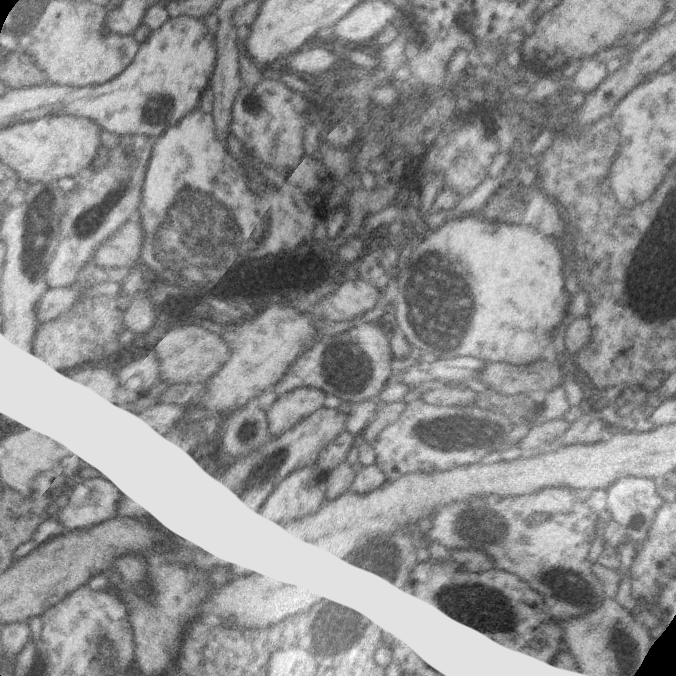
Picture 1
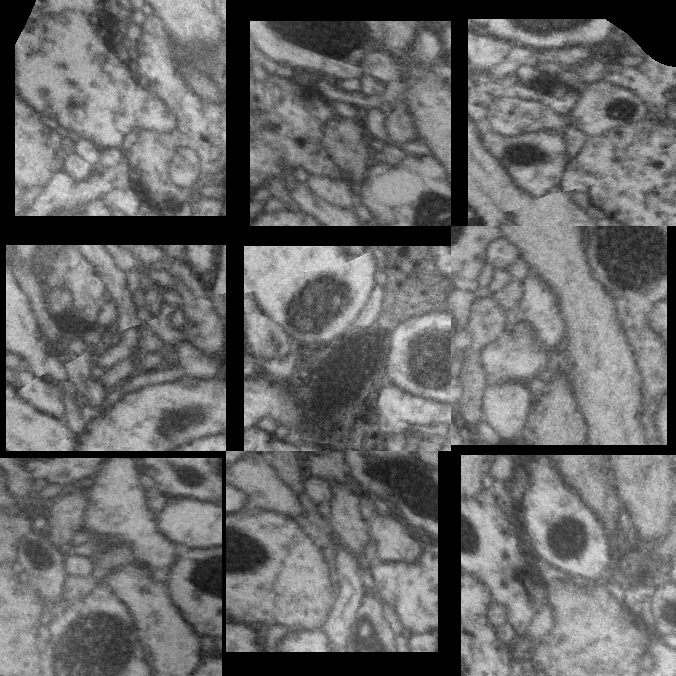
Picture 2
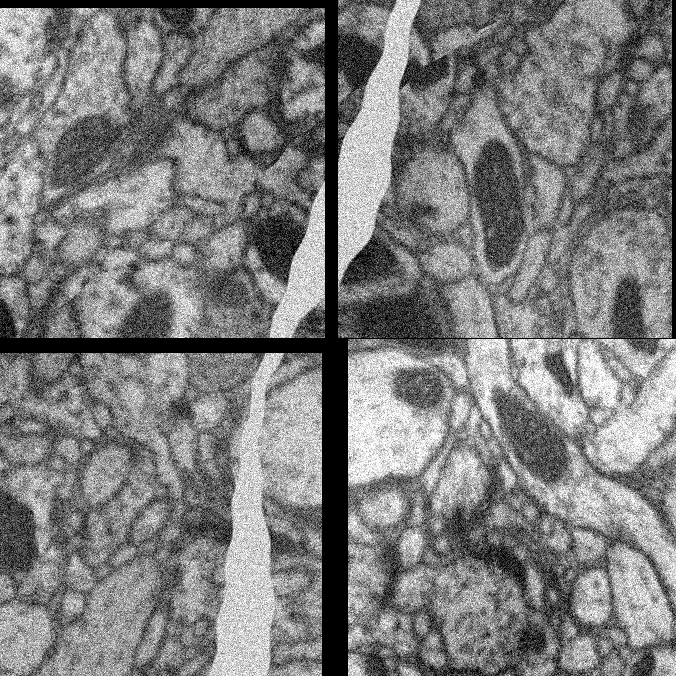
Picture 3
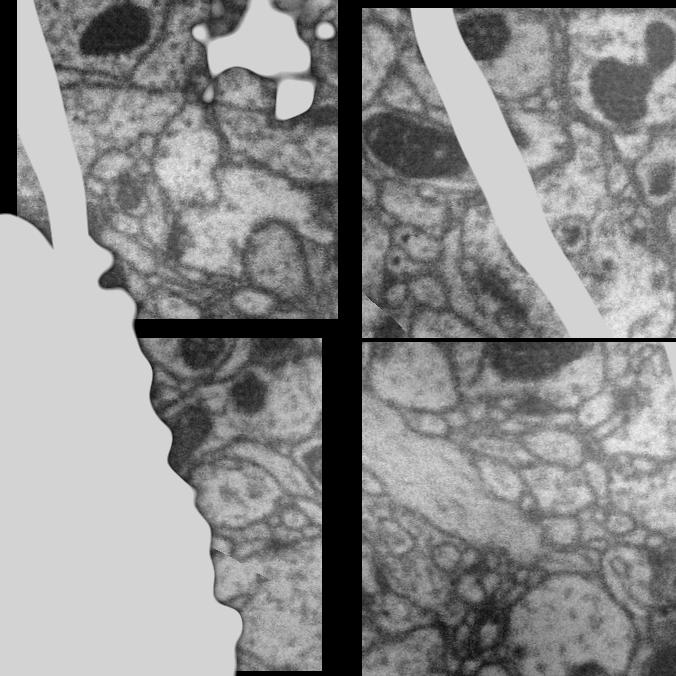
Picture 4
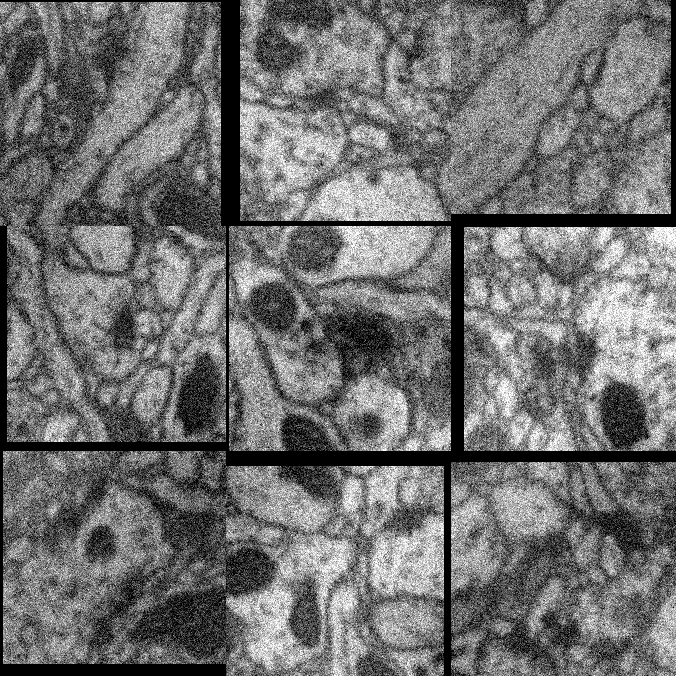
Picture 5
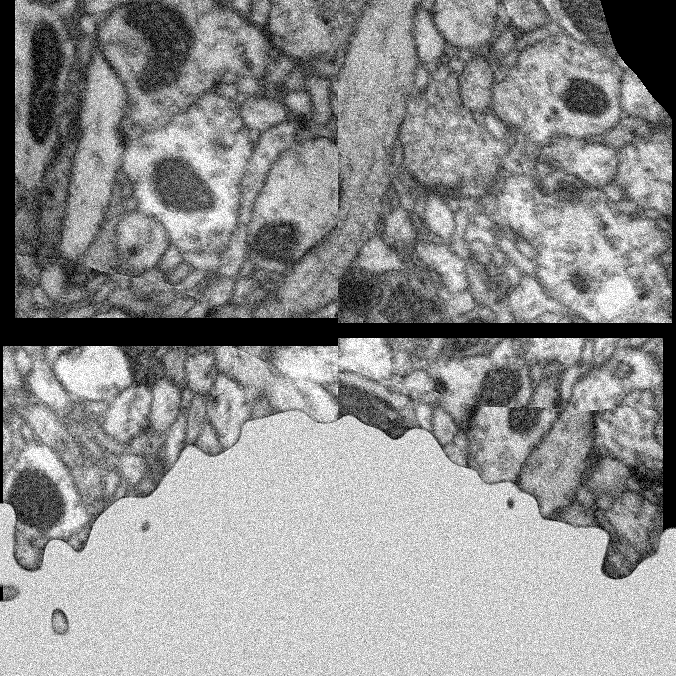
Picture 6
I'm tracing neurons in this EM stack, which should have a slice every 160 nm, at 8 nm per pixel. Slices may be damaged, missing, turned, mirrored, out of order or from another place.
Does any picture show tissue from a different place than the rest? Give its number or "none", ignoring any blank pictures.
none

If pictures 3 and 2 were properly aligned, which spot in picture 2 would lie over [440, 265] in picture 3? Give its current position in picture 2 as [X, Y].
[401, 419]

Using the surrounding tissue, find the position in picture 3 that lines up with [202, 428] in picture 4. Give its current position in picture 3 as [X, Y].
[497, 378]

